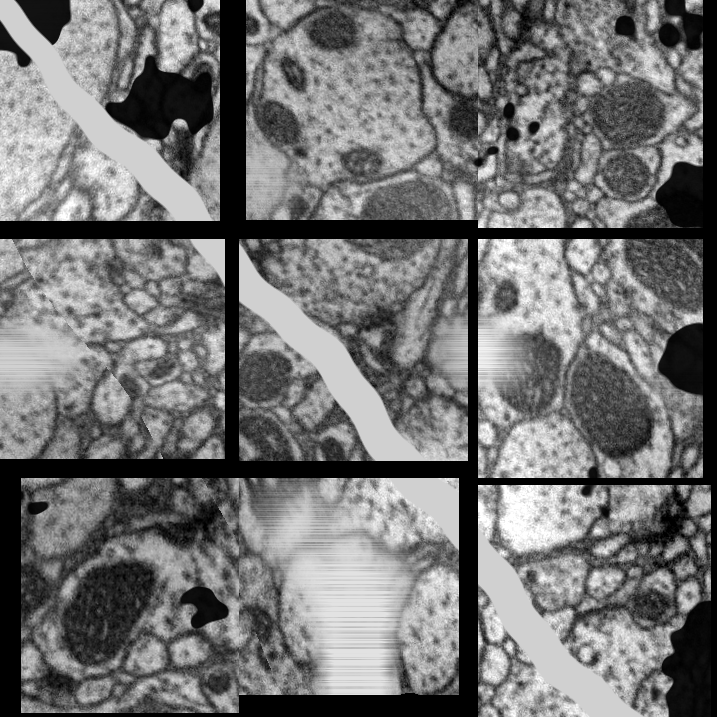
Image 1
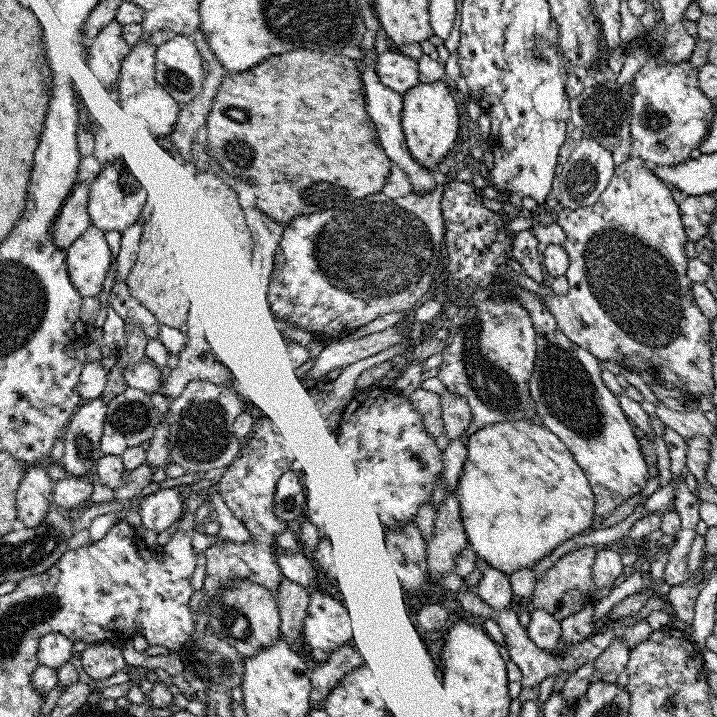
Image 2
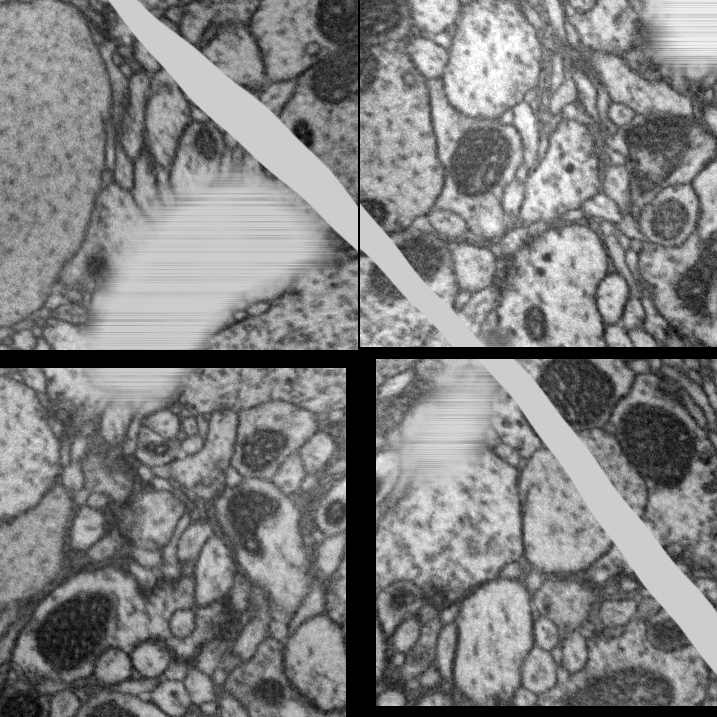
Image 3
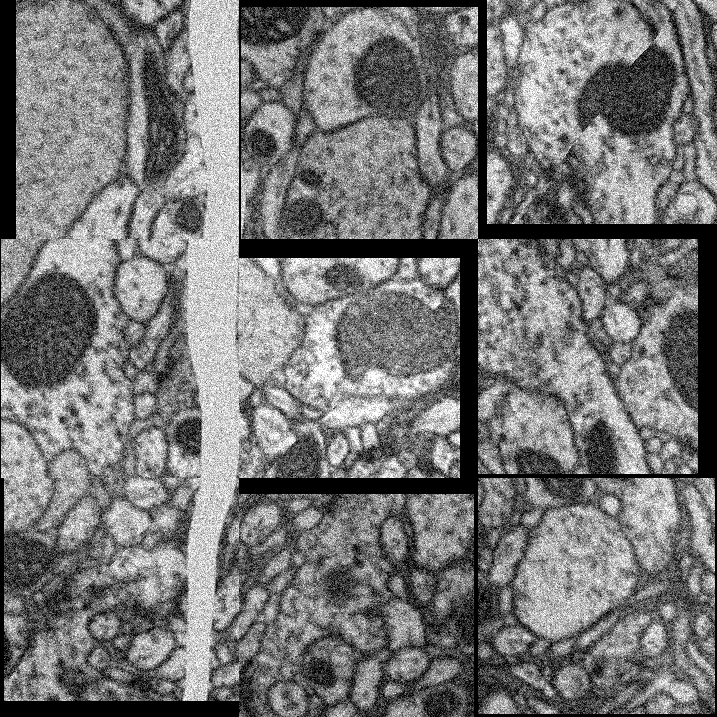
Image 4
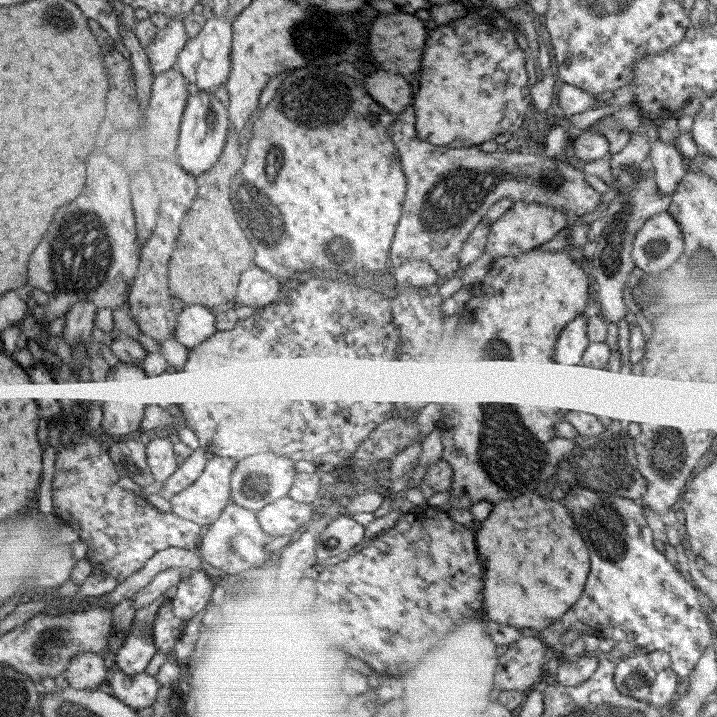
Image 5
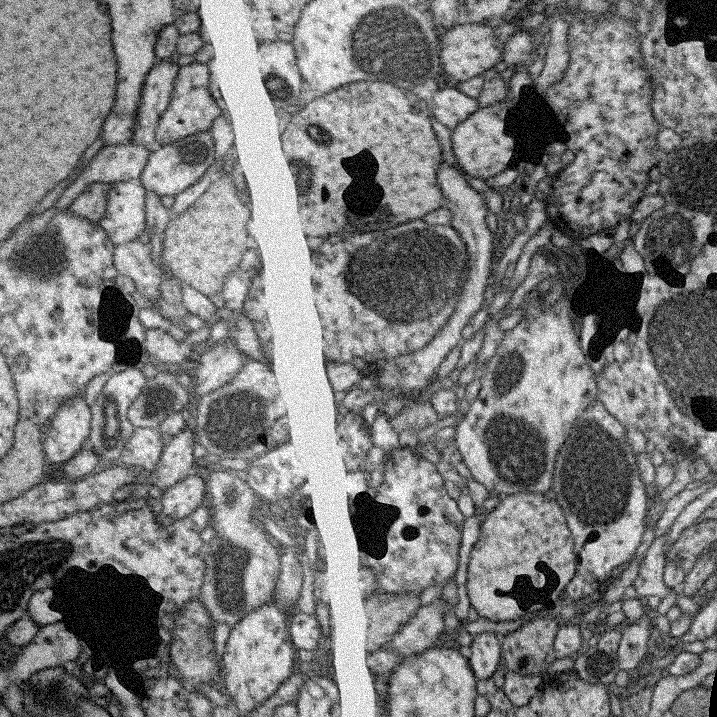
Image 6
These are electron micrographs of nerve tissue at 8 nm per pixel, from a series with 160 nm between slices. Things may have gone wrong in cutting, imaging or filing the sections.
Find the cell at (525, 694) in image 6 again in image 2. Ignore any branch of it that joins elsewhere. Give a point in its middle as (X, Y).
(545, 632)

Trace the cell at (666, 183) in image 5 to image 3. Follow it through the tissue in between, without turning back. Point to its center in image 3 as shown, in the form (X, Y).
(622, 86)

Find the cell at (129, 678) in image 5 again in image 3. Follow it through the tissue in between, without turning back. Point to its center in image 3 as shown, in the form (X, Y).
(172, 698)

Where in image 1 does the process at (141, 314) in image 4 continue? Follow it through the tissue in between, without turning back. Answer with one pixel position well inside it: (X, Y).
(113, 175)

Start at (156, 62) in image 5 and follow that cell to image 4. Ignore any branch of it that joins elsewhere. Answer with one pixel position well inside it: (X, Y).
(269, 11)

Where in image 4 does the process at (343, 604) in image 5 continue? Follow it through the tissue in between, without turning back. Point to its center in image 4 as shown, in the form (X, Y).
(443, 510)

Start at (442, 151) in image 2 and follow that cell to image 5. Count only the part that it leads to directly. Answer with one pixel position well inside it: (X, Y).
(472, 93)

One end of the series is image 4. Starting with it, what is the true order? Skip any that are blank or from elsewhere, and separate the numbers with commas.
4, 2, 6, 1, 3, 5

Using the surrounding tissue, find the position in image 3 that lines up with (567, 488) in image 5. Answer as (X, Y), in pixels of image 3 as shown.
(624, 418)

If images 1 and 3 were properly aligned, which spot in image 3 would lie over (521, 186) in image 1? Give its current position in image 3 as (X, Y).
(556, 225)

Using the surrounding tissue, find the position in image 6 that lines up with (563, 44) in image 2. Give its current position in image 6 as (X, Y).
(678, 96)

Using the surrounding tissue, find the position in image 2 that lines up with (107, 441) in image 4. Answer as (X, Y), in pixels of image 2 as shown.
(55, 425)

